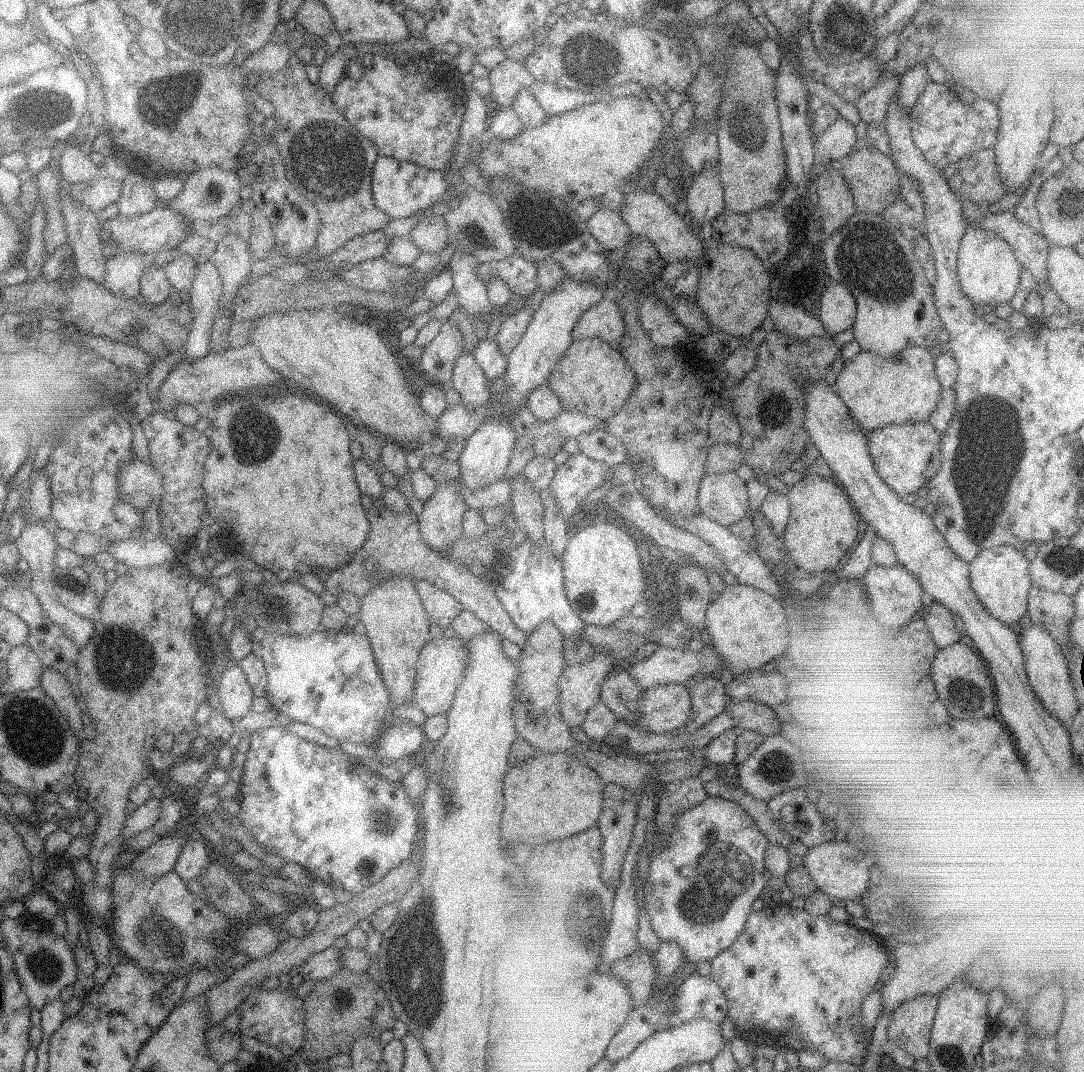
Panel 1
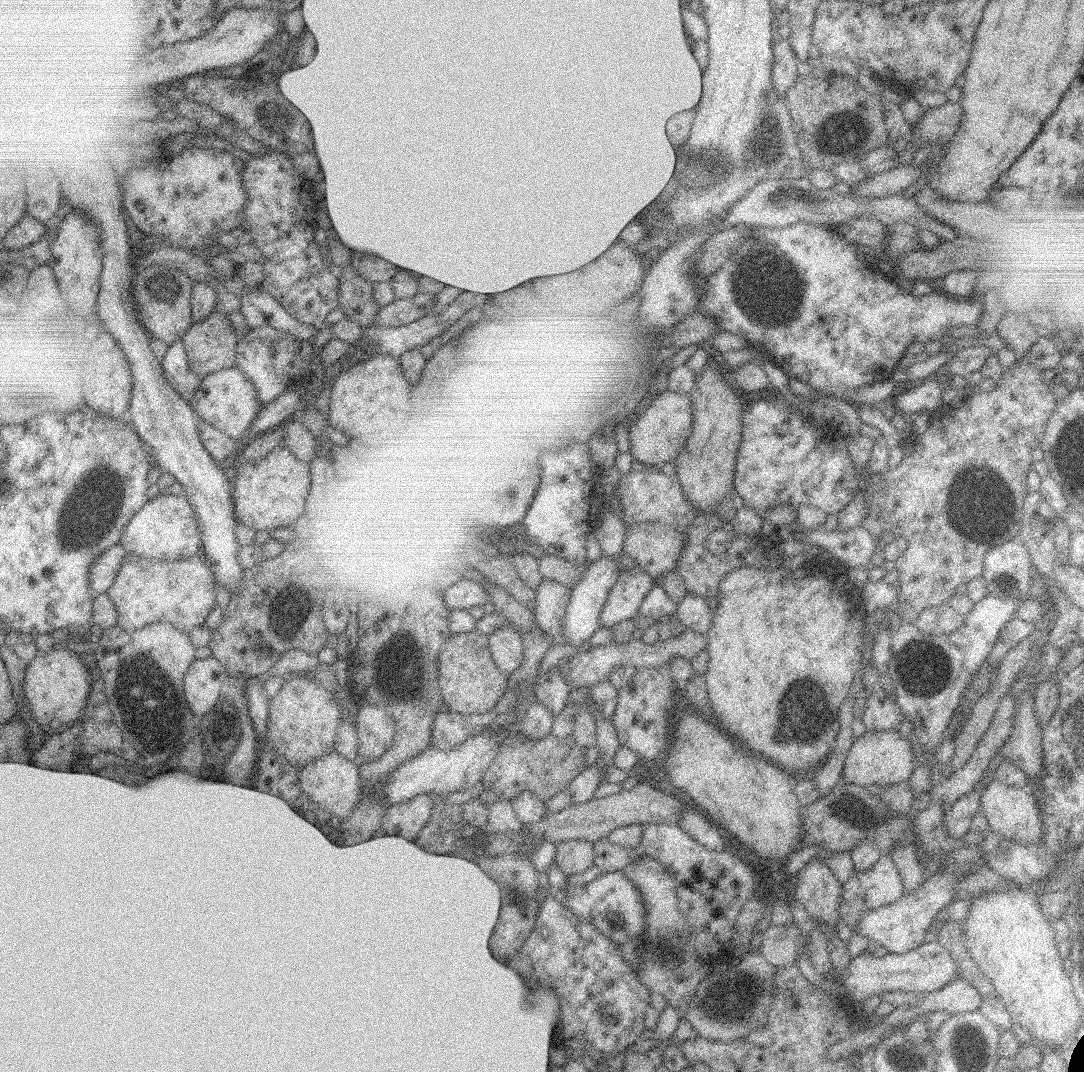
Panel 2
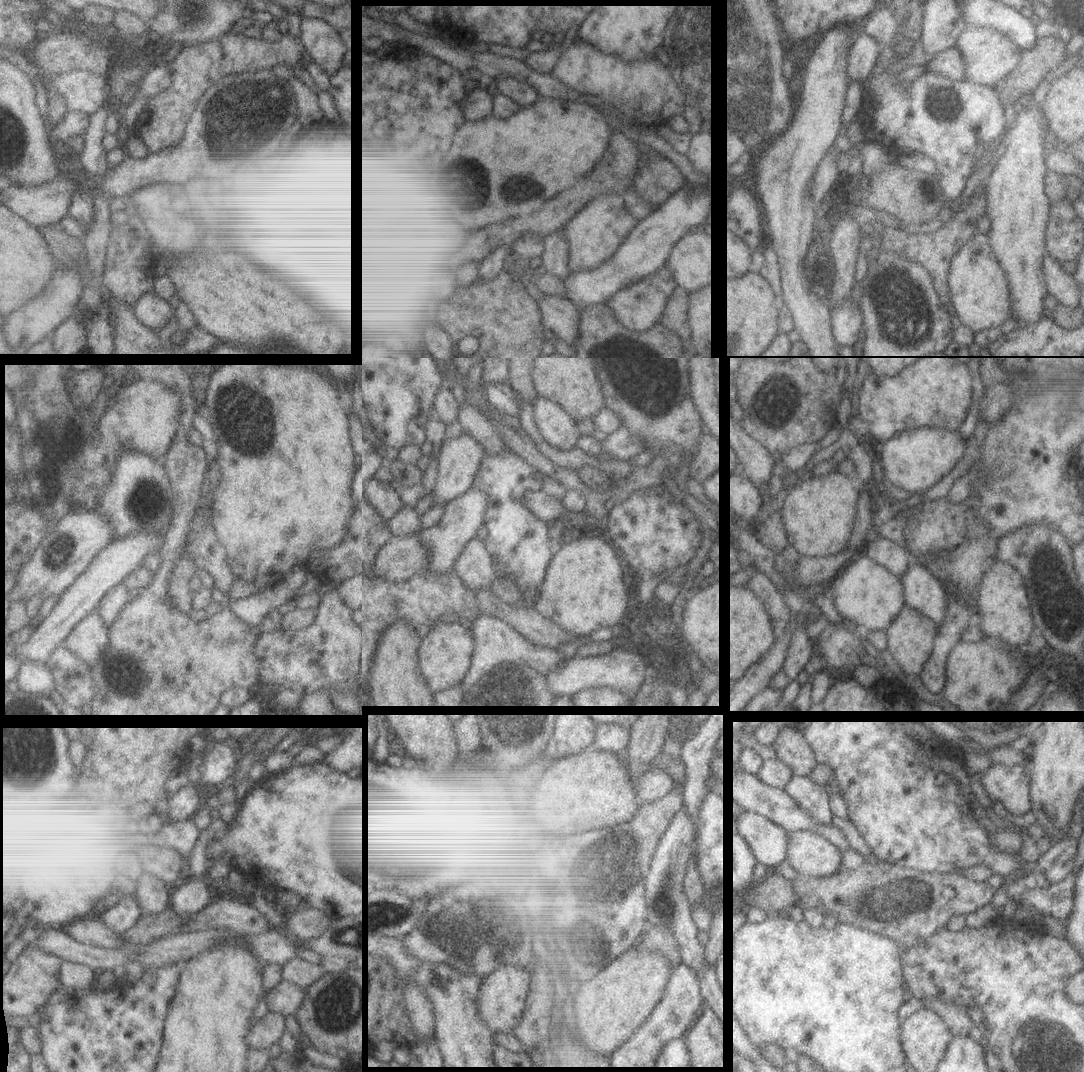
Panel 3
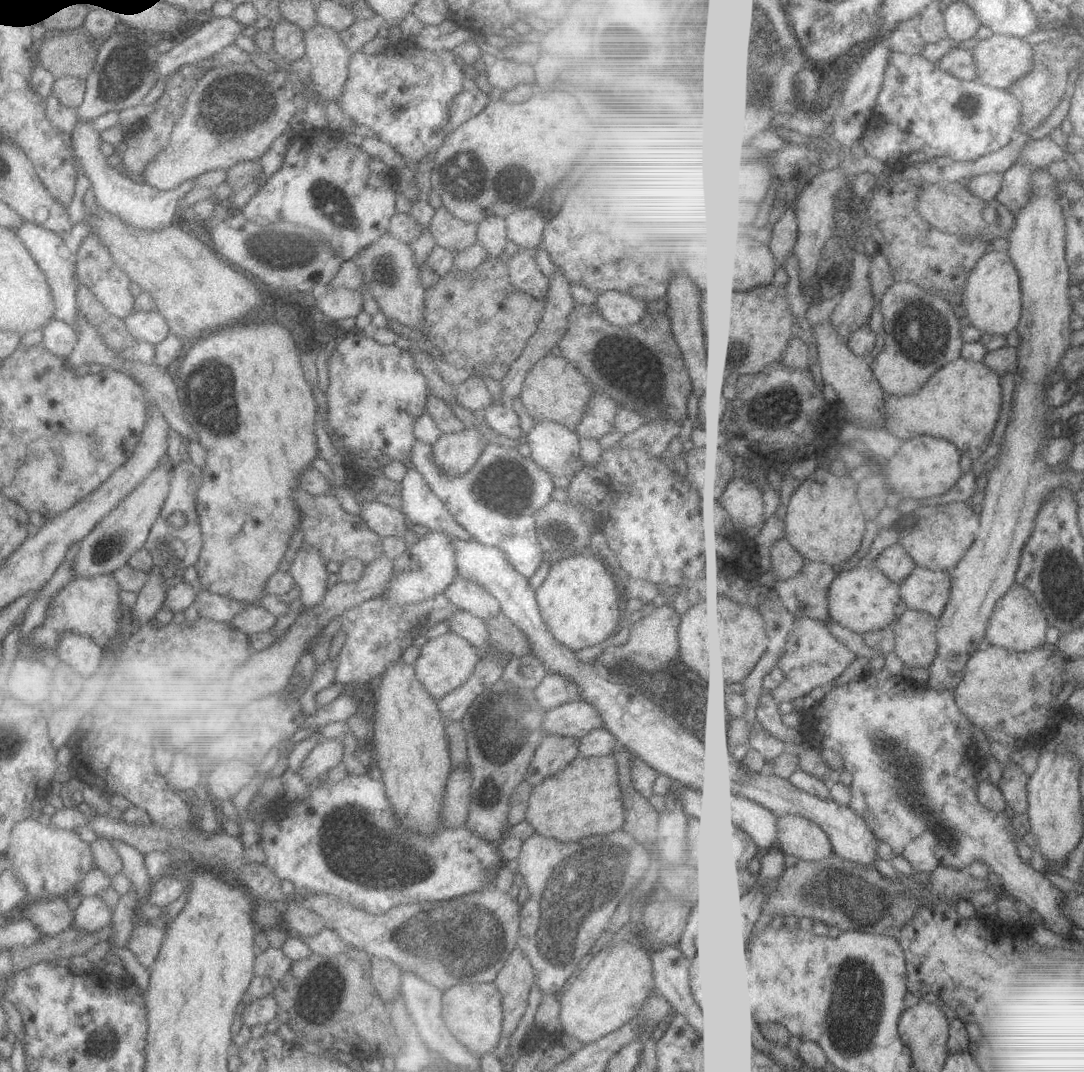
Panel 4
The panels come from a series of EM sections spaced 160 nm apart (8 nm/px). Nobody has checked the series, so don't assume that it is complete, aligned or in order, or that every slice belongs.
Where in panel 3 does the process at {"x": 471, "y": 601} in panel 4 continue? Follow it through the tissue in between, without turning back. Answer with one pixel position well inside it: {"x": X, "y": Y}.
{"x": 475, "y": 567}

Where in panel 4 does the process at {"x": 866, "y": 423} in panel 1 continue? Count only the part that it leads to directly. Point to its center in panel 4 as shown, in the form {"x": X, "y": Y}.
{"x": 961, "y": 402}

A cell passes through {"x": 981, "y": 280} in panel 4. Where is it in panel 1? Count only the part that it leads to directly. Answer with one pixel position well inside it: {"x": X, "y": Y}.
{"x": 987, "y": 270}

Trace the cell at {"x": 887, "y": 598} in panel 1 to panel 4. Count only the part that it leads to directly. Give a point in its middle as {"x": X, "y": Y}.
{"x": 862, "y": 600}

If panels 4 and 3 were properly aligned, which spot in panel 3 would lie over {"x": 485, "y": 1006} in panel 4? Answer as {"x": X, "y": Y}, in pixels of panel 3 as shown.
{"x": 516, "y": 1001}

